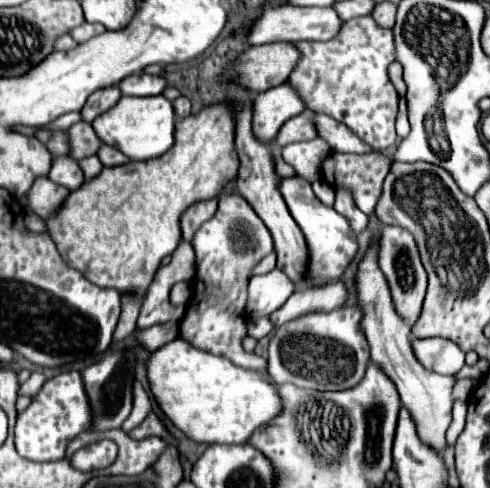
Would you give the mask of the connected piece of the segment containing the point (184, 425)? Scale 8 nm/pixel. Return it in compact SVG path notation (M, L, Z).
M177 338L155 350L147 362L151 390L169 416L191 440L205 444L245 444L251 434L283 412L283 402L267 372L245 370L225 356L199 350Z

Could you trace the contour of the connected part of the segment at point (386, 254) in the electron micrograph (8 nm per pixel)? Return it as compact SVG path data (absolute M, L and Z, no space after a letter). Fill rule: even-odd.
M383 226L379 240L379 268L389 282L397 314L409 324L415 324L421 314L421 304L427 290L427 272L419 260L417 242L409 230L403 230L401 226Z

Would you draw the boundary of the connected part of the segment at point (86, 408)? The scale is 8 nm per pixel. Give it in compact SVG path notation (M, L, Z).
M67 370L49 378L33 402L17 414L15 422L15 448L27 460L61 460L67 444L81 432L93 430L93 410L87 398L81 372Z

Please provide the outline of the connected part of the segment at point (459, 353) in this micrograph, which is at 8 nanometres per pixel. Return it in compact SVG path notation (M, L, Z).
M423 338L413 340L415 356L423 366L439 374L457 374L465 364L465 352L451 340Z

